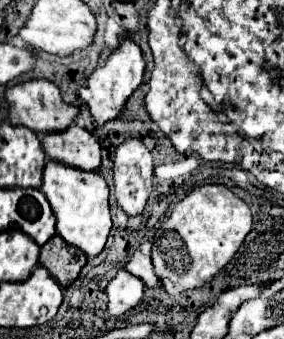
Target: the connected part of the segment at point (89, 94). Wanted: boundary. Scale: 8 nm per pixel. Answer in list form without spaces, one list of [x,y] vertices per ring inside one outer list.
[[[126,36],[120,40],[120,46],[104,60],[104,64],[94,68],[94,72],[86,78],[86,84],[80,86],[78,96],[82,102],[88,104],[96,124],[104,124],[120,114],[120,110],[124,108],[130,94],[140,86],[140,82],[144,78],[144,66],[146,64],[144,64],[140,46],[132,38]]]

